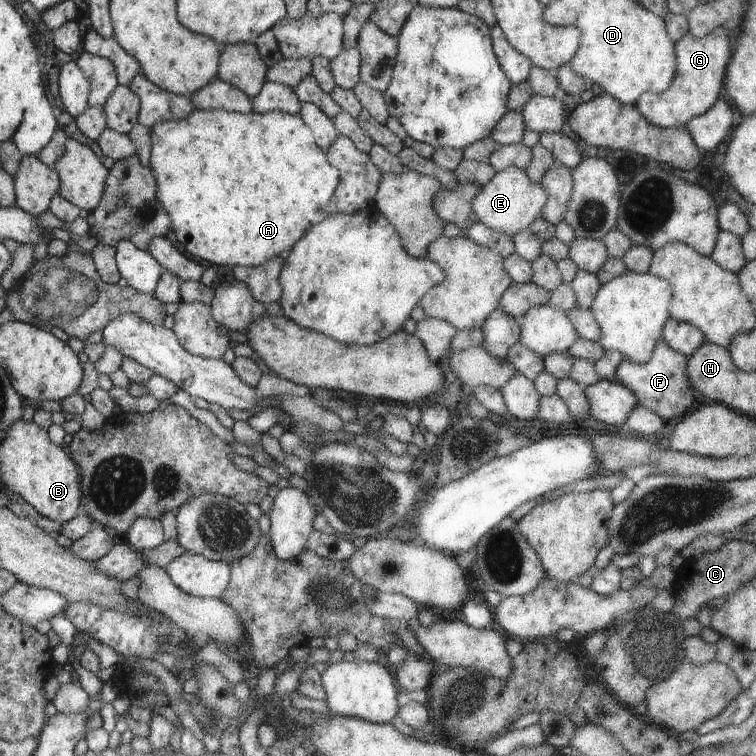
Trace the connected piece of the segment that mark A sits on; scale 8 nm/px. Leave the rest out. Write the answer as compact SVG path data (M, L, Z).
M196 109L190 117L184 120L168 120L151 128L151 171L154 172L158 180L158 198L160 203L167 208L168 215L171 216L171 229L178 244L184 247L184 252L203 260L207 266L217 268L217 266L242 266L252 267L264 265L264 262L271 261L278 252L290 250L308 230L308 226L320 222L326 218L326 214L320 212L320 202L328 202L330 196L334 194L338 182L340 182L340 172L330 166L327 154L320 149L314 141L312 128L302 121L299 114L292 115L280 111L268 113L238 114L238 112L226 112L226 110L198 110Z

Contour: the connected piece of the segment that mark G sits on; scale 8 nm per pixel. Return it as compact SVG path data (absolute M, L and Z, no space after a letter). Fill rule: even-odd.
M719 28L708 32L706 37L695 38L689 33L682 36L682 40L676 43L678 56L678 70L672 86L664 92L644 93L635 106L655 126L663 128L682 128L688 126L691 120L700 117L712 110L712 106L719 101L718 96L722 92L722 82L726 82L728 67L734 55L730 48L728 32Z

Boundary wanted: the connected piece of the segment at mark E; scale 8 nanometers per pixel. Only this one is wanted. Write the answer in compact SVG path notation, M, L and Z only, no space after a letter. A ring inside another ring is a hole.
M510 166L494 174L494 178L482 187L482 192L472 202L472 210L484 226L512 238L522 230L529 230L530 224L541 217L549 200L550 196L542 183L535 183L525 170Z

